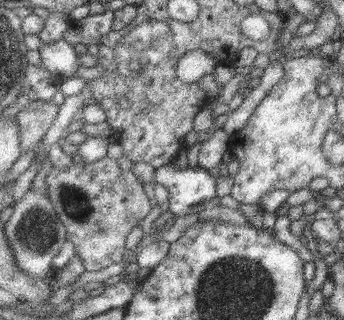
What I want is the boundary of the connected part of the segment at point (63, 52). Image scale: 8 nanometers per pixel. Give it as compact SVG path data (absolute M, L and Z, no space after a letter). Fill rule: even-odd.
M65 37L48 42L48 44L42 44L40 49L42 59L44 59L44 67L50 70L54 77L63 80L76 76L76 71L80 67L78 53L74 49L74 44L68 42Z

